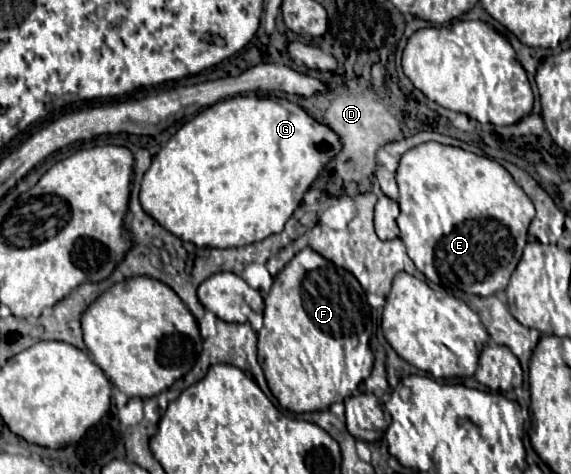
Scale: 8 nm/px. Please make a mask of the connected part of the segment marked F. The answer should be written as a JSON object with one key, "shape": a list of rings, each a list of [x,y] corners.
{"shape":[[[304,248],[284,266],[278,276],[274,276],[274,284],[264,298],[264,304],[264,323],[262,330],[257,332],[257,354],[260,354],[270,392],[282,408],[296,414],[328,410],[330,404],[342,402],[346,396],[351,396],[362,380],[370,376],[374,363],[369,344],[373,329],[370,317],[364,318],[366,324],[362,333],[342,334],[344,328],[360,328],[360,318],[368,316],[368,310],[360,310],[360,284],[348,270],[334,266],[312,248]]]}

